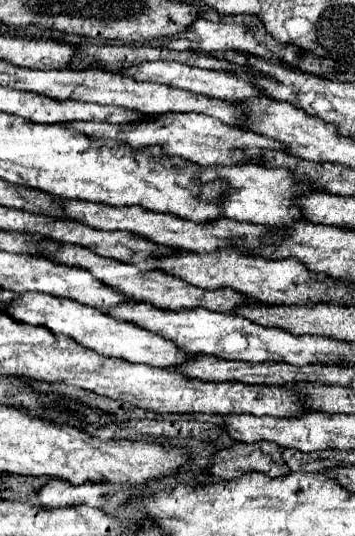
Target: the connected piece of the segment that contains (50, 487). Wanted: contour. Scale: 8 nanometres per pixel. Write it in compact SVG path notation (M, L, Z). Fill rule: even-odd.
M51 479L39 491L35 491L35 501L45 509L63 509L79 505L103 509L103 505L107 503L107 495L101 493L101 483L95 481L73 485L63 479Z

